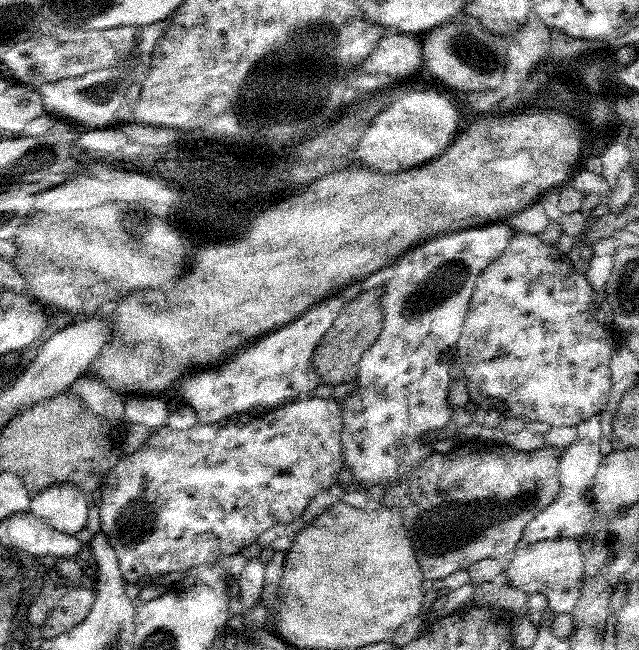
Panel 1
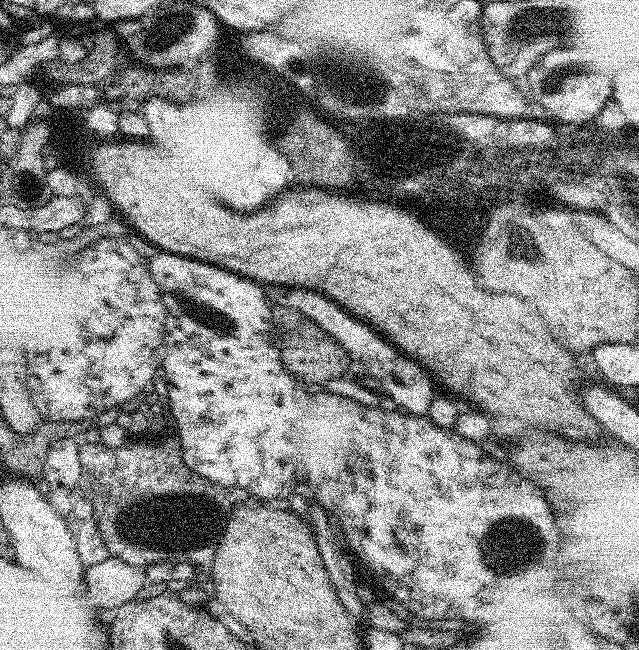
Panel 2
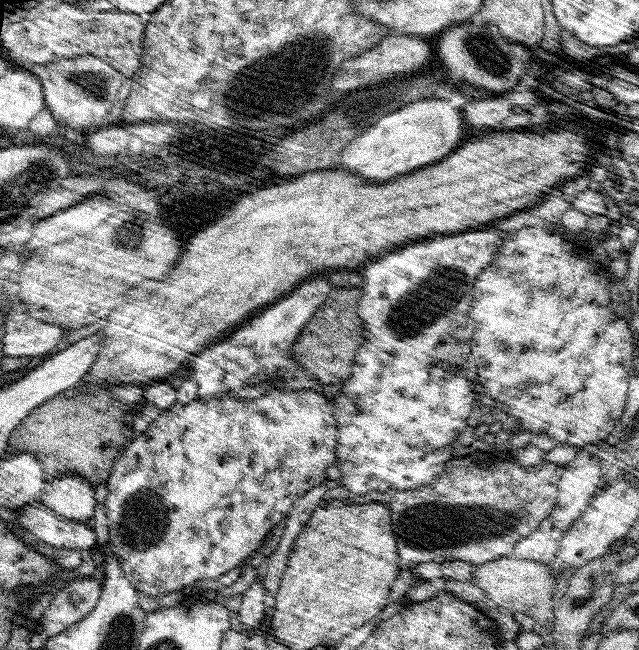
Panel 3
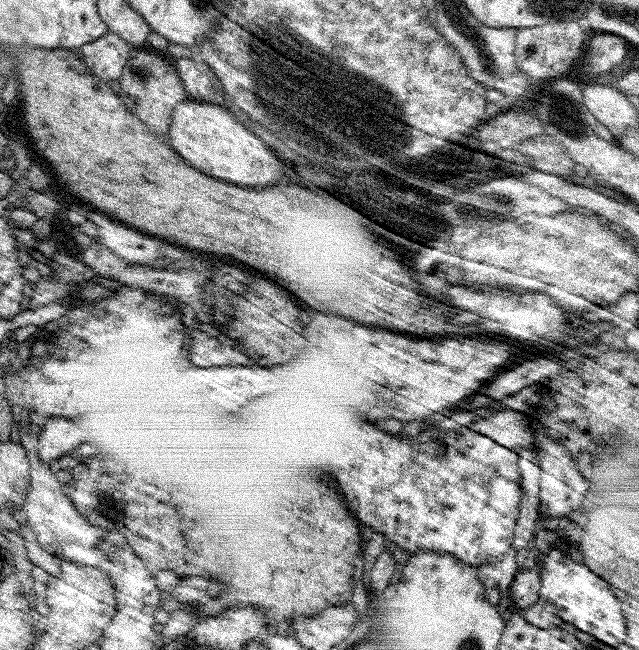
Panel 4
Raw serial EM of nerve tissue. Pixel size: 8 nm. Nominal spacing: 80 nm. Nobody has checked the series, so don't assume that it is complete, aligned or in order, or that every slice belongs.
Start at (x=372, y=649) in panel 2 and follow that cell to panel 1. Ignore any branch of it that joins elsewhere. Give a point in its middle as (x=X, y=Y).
(x=252, y=580)

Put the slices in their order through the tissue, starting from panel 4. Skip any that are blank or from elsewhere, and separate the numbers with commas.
4, 1, 3, 2

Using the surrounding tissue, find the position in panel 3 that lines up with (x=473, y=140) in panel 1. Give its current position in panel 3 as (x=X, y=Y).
(x=483, y=145)

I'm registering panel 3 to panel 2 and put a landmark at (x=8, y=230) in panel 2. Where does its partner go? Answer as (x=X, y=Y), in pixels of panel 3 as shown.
(x=638, y=216)

